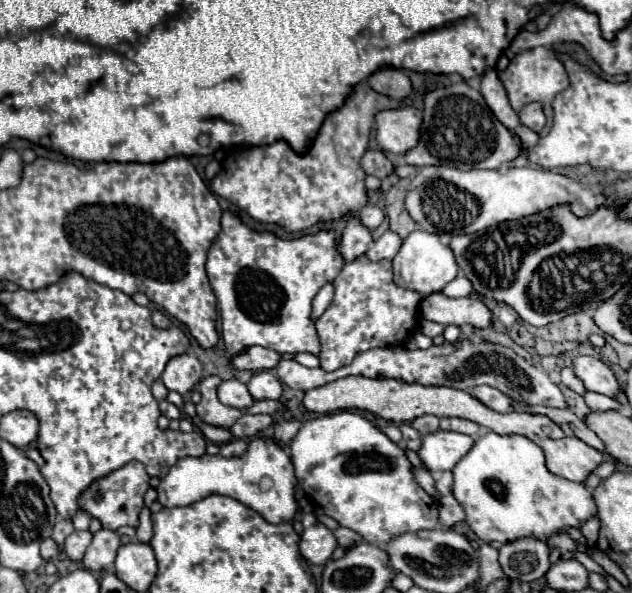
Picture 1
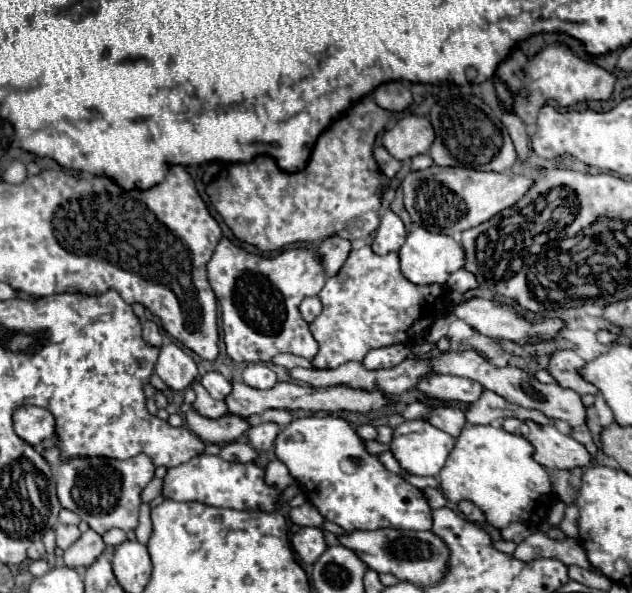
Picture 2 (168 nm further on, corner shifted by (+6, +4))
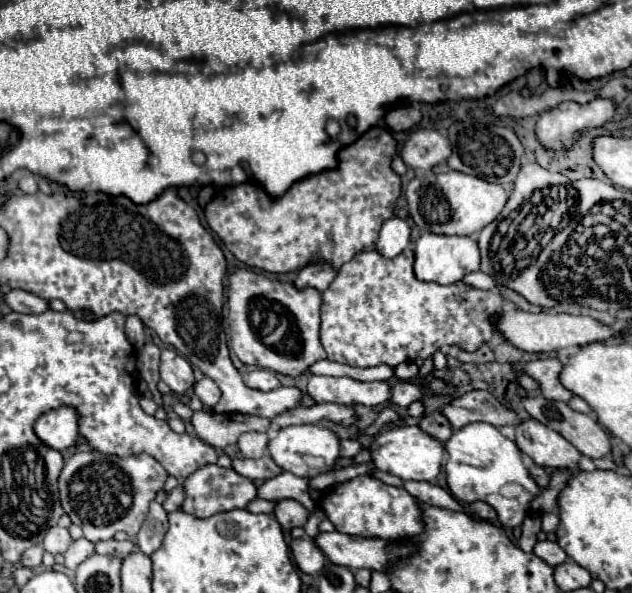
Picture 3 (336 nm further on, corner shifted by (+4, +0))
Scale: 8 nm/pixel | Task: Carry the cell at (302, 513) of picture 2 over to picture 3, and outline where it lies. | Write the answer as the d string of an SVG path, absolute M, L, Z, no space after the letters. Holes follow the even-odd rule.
M282 499L274 505L274 515L276 515L276 521L284 529L294 529L294 527L302 527L306 523L310 511L294 499Z

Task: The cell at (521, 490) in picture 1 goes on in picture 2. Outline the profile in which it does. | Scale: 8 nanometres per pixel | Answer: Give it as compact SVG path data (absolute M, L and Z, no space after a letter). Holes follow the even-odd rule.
M468 425L458 435L440 471L440 489L444 485L442 493L452 503L474 503L496 529L504 529L514 521L536 525L544 519L544 497L552 497L552 483L548 471L538 465L532 455L534 447L524 437L492 425Z

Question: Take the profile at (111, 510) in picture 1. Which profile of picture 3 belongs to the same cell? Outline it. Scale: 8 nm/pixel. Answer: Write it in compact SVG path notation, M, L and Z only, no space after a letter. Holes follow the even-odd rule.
M100 451L74 453L66 459L58 479L62 509L92 543L112 539L116 531L126 531L134 537L146 519L148 503L164 489L166 477L166 469L148 453L132 457L116 457Z

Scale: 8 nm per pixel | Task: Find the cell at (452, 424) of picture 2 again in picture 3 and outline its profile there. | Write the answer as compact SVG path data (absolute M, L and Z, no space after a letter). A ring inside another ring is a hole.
M430 413L430 415L424 415L418 423L420 429L424 429L424 433L436 437L438 441L448 441L448 437L452 435L452 427L450 423L446 421L446 417L442 413Z

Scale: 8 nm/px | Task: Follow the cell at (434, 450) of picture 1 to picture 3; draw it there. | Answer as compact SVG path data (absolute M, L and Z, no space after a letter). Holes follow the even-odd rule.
M392 427L382 431L370 445L370 455L372 455L372 463L376 469L396 475L402 481L414 479L414 481L432 481L436 479L436 475L440 473L440 465L442 465L442 457L444 457L444 445L430 437L428 433L424 433L420 427Z

